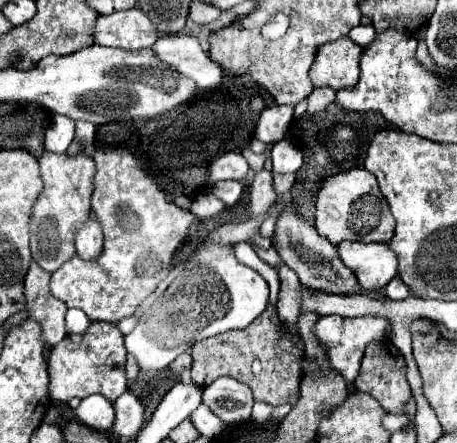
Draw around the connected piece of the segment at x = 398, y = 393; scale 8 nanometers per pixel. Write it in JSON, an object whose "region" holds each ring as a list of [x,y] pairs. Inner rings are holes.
{"region":[[[371,343],[365,349],[361,371],[359,371],[359,377],[355,379],[355,387],[359,391],[375,397],[387,413],[403,413],[403,405],[411,397],[411,389],[409,389],[409,381],[407,381],[405,371],[407,371],[405,359],[393,343]]]}

